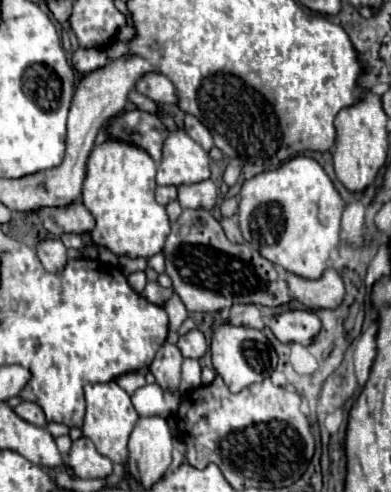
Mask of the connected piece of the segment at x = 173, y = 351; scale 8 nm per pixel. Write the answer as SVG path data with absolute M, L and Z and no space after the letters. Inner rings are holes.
M164 342L162 348L156 352L152 364L150 364L150 372L154 374L156 382L166 388L166 390L172 390L176 392L178 390L178 382L180 382L180 366L182 366L182 354L180 350L170 344L170 342Z

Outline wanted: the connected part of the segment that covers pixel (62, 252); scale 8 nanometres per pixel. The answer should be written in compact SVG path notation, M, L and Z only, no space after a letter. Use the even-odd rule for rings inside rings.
M44 240L36 246L38 260L48 272L58 272L66 264L66 246L60 240Z

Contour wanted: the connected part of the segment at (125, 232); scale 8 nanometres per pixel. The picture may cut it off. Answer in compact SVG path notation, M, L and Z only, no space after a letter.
M106 140L92 150L82 184L82 202L96 218L90 236L98 246L106 246L116 256L130 258L150 258L164 248L170 220L166 206L154 200L154 178L156 164L142 148Z

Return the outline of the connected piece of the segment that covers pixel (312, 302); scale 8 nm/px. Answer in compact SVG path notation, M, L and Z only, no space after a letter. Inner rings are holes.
M328 268L322 278L306 280L300 276L288 276L288 288L292 296L308 310L324 310L324 308L338 308L344 300L344 282L336 270Z

